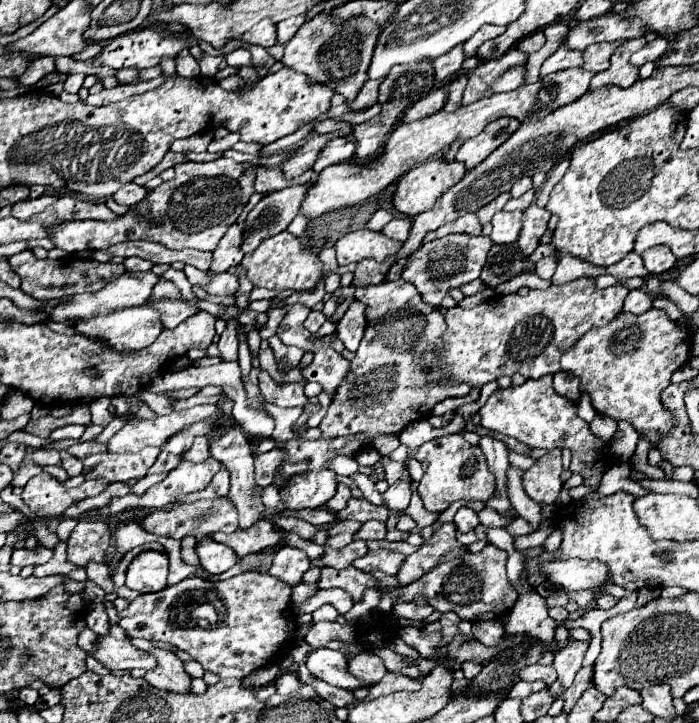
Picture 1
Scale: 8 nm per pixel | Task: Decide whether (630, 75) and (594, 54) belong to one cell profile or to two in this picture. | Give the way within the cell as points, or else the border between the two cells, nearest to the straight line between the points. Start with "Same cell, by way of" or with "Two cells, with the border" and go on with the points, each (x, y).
Two cells, with the border (597, 74), (608, 69), (612, 53), (624, 41)

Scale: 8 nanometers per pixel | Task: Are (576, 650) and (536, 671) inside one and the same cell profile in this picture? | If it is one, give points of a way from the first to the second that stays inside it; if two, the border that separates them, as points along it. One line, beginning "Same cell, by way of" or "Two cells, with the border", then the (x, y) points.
Two cells, with the border (547, 686), (553, 685), (557, 681), (557, 671), (553, 664)

